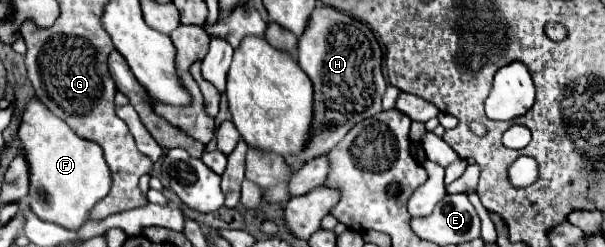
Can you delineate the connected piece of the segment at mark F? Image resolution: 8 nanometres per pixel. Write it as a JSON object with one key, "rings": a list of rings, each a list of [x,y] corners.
{"rings":[[[37,98],[23,112],[19,126],[21,152],[31,168],[31,210],[45,222],[59,224],[67,230],[79,230],[93,210],[111,190],[111,170],[97,142],[79,138],[61,118],[47,110]]]}

